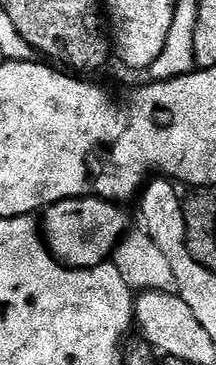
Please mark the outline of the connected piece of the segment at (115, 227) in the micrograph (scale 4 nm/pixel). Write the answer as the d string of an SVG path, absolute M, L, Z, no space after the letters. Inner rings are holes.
M95 197L64 199L61 203L52 204L42 215L42 235L48 250L63 266L73 269L97 267L100 263L109 262L130 227L120 207L123 206L113 200Z

